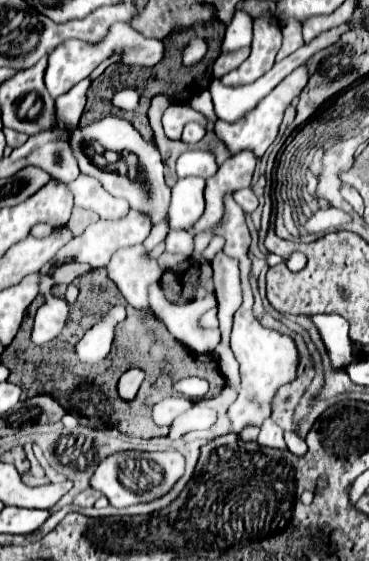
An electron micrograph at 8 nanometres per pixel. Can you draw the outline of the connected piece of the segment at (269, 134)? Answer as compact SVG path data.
M305 65L297 67L297 69L295 69L289 77L285 77L267 97L263 97L263 99L259 101L259 105L257 105L255 109L251 109L247 115L243 115L241 119L237 119L237 121L233 121L233 123L219 119L219 121L215 123L215 133L217 133L217 137L229 147L229 151L231 151L233 155L237 155L237 153L241 153L241 151L245 151L245 149L251 149L251 151L255 153L255 157L261 157L261 155L267 151L267 147L275 141L275 137L277 137L277 133L279 133L279 125L281 125L281 121L283 121L285 109L289 107L289 103L291 103L295 97L301 95L301 91L305 89L307 81L309 81L309 71L307 71L307 67L305 67Z

